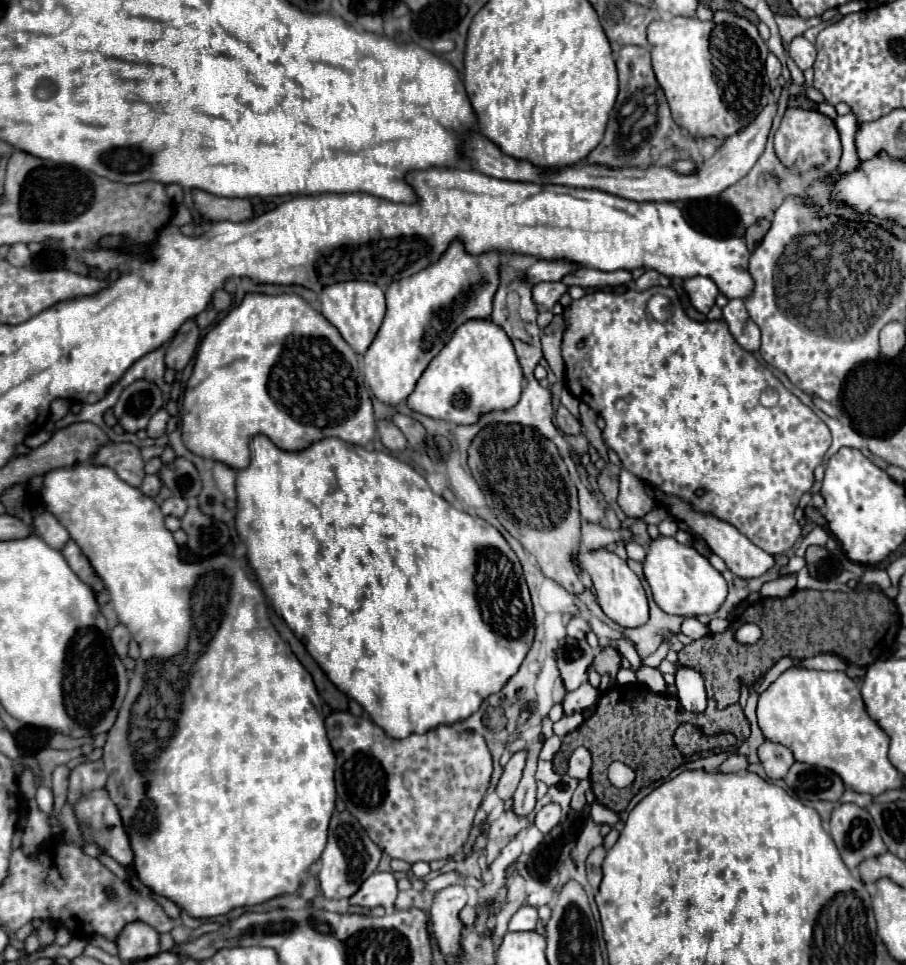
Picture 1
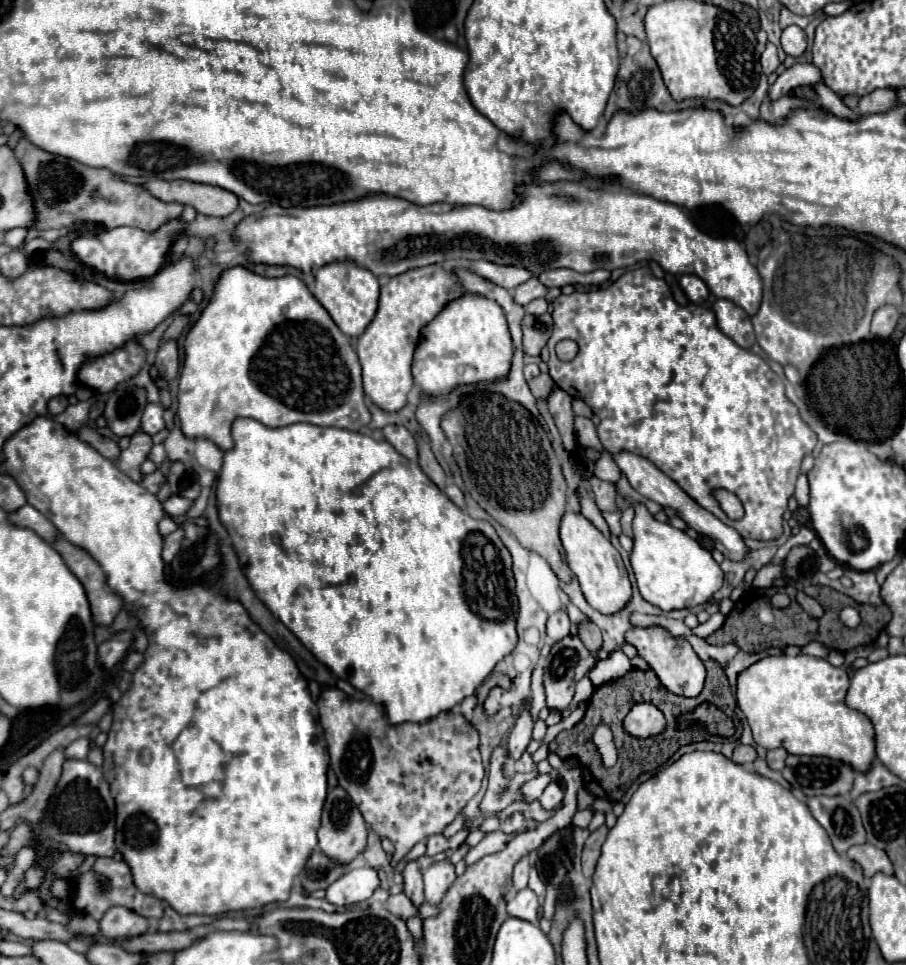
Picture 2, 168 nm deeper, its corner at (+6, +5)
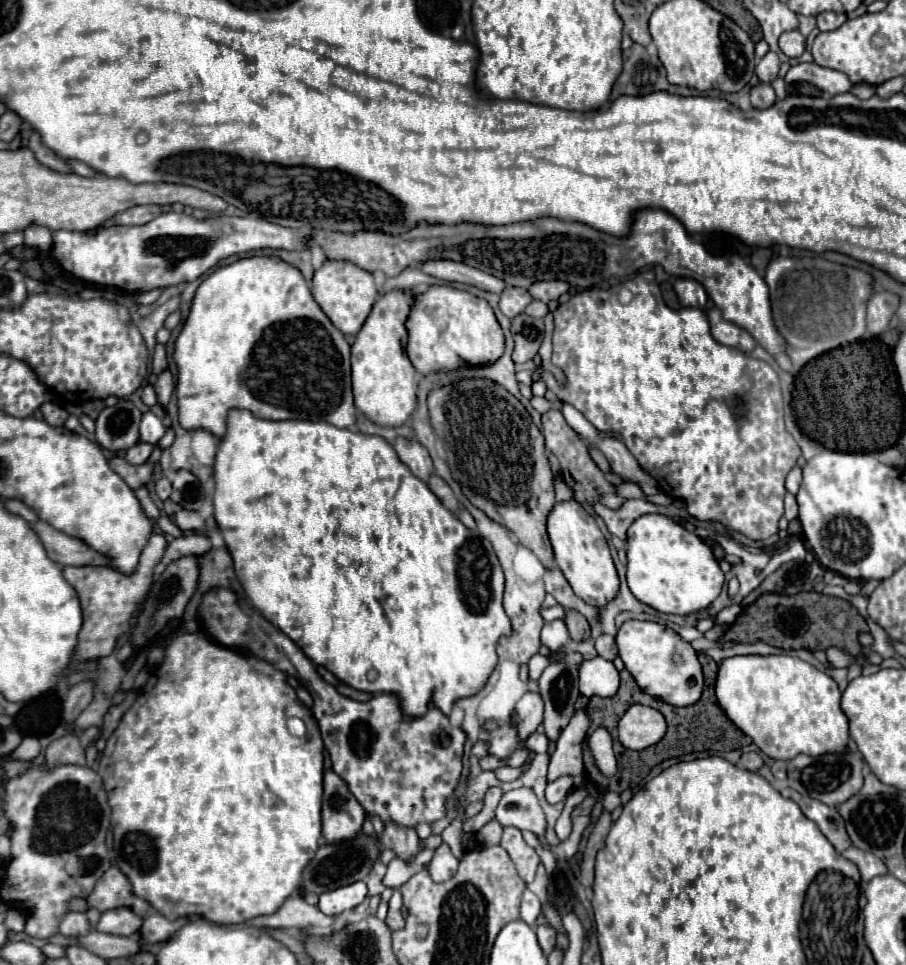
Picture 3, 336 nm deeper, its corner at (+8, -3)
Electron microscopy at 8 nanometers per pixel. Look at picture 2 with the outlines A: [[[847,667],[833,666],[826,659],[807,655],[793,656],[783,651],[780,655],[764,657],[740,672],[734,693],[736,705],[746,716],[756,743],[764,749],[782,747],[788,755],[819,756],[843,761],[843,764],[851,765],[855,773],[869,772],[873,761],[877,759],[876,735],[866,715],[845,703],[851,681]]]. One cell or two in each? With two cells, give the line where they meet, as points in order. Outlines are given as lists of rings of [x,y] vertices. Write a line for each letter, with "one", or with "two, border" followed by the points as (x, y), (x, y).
A: one

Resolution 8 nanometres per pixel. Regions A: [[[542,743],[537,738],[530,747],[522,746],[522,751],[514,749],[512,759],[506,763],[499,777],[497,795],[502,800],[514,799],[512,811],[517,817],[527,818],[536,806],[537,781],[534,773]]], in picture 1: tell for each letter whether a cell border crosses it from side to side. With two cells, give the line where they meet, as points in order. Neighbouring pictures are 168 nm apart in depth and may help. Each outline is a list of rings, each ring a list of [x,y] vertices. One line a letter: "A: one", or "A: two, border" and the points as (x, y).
A: two, border (527, 748), (524, 768), (517, 787), (513, 792), (513, 797)

